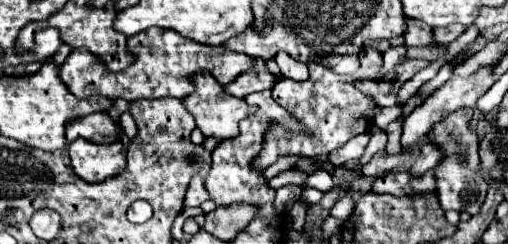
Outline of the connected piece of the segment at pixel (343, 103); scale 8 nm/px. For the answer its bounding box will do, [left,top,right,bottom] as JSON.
[251,63,375,173]

